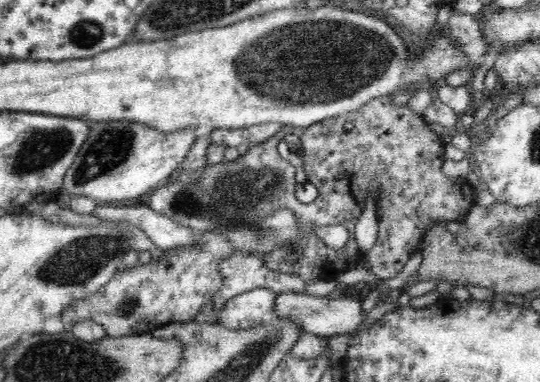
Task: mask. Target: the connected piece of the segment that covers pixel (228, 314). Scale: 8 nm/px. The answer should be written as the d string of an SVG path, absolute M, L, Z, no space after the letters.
M259 288L230 297L218 313L216 321L227 329L249 329L272 316L277 293Z

